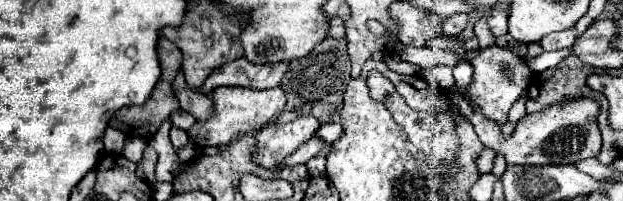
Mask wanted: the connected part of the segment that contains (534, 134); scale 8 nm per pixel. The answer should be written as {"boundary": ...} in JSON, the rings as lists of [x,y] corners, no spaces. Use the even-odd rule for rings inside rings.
{"boundary":[[[451,88],[453,100],[457,100],[461,112],[465,118],[475,126],[475,132],[479,140],[493,148],[497,154],[505,154],[507,164],[575,164],[579,160],[597,156],[601,152],[601,130],[597,126],[597,114],[601,110],[599,102],[591,98],[577,98],[567,100],[563,104],[547,106],[541,112],[527,114],[517,122],[517,128],[511,138],[503,138],[499,124],[493,124],[491,120],[485,120],[483,112],[469,100],[465,90]]]}

